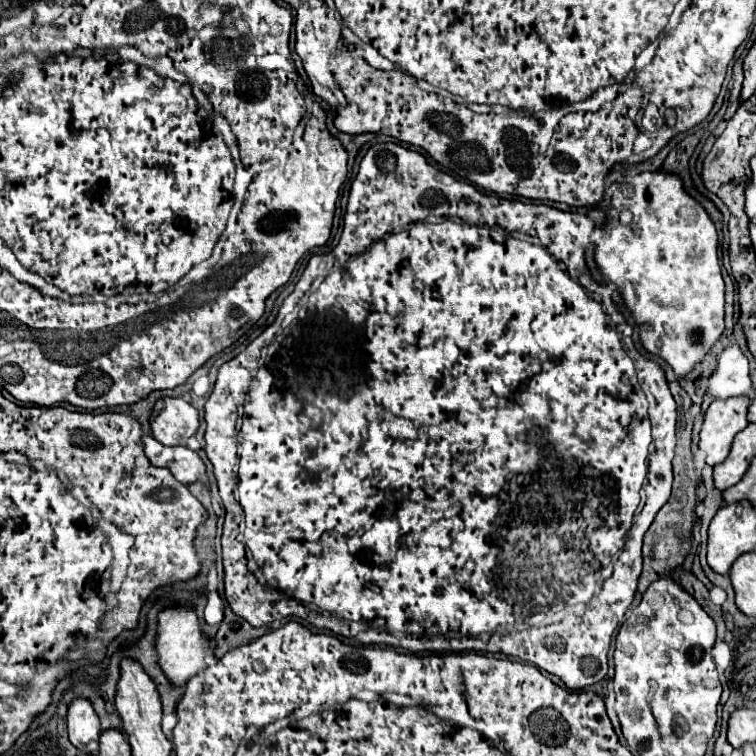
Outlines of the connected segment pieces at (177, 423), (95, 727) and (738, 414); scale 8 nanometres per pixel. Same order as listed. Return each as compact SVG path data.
M163 397L153 405L149 423L151 435L163 445L185 445L199 427L199 413L181 397Z
M75 697L67 711L67 729L71 743L83 753L97 753L97 743L101 735L99 717L93 705L85 697Z
M749 397L715 399L705 411L699 447L701 451L705 451L707 455L705 461L711 467L725 461L725 457L731 451L735 435L749 425L747 421L749 403L751 403Z

